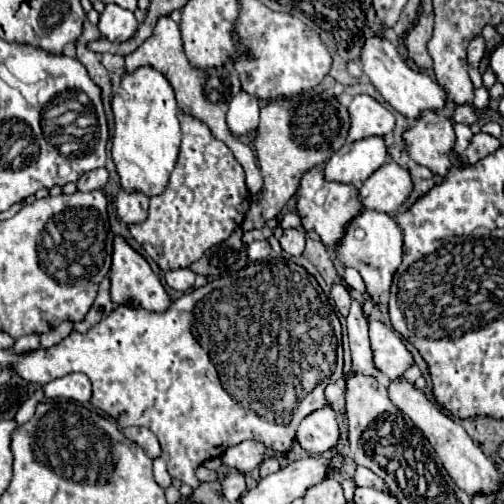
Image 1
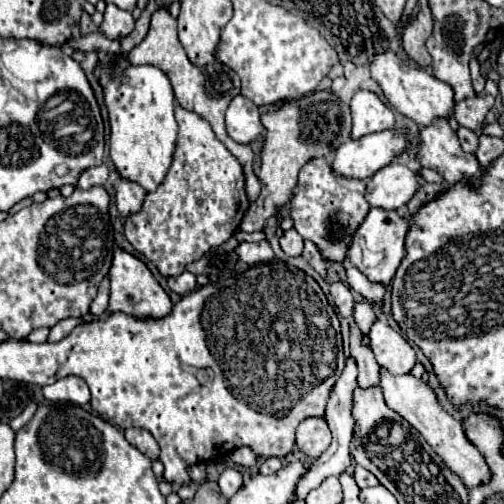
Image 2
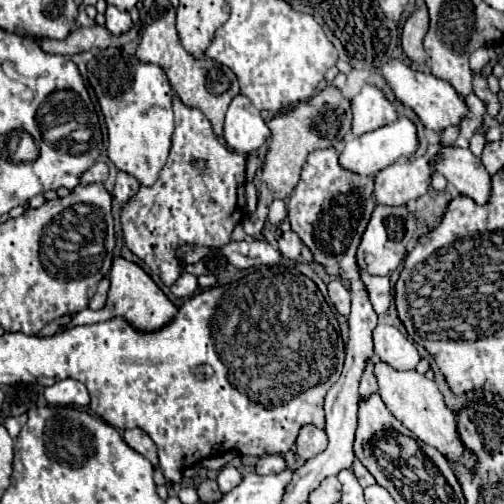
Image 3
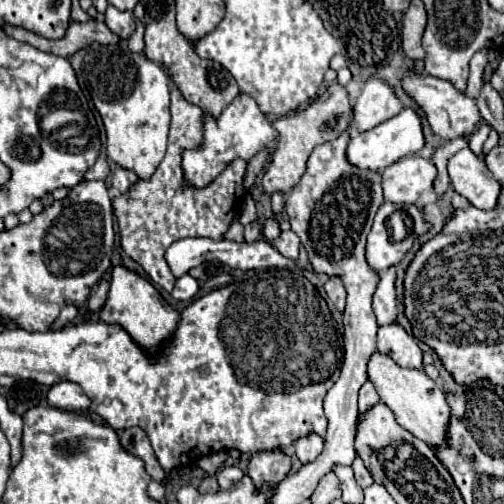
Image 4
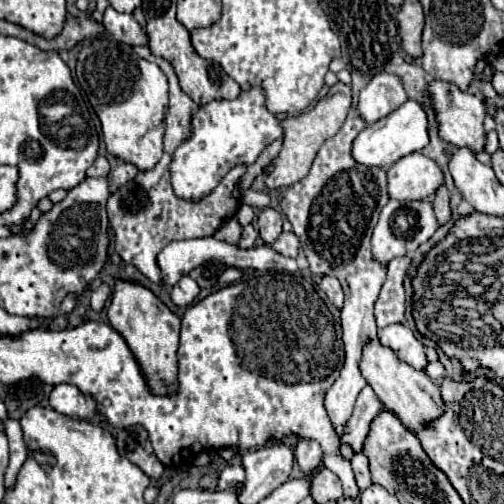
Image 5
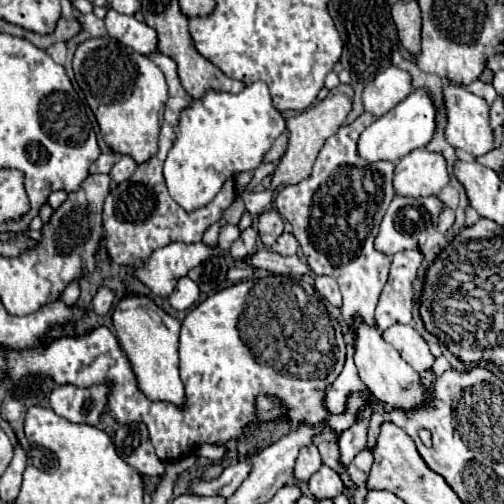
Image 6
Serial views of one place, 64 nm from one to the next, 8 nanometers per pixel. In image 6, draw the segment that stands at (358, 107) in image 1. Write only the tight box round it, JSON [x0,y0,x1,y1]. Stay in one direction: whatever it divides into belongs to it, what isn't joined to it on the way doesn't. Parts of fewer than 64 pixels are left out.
[362,66,412,118]

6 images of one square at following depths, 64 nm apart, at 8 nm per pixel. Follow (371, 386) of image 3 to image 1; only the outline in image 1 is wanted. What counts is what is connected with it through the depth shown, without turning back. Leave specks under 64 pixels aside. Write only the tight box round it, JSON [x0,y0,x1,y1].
[346,298,380,376]

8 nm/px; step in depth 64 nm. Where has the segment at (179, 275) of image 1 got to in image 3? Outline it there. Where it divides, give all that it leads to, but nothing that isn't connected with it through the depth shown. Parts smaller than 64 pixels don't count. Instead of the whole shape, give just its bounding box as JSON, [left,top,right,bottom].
[170,272,198,298]

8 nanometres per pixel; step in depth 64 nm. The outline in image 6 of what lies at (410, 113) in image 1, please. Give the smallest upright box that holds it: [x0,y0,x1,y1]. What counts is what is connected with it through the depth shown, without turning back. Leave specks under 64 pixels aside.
[442,84,492,158]

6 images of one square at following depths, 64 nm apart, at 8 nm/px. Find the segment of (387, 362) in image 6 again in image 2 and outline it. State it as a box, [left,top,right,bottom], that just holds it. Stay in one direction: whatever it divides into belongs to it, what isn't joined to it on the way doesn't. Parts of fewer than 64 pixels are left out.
[380,370,490,488]

